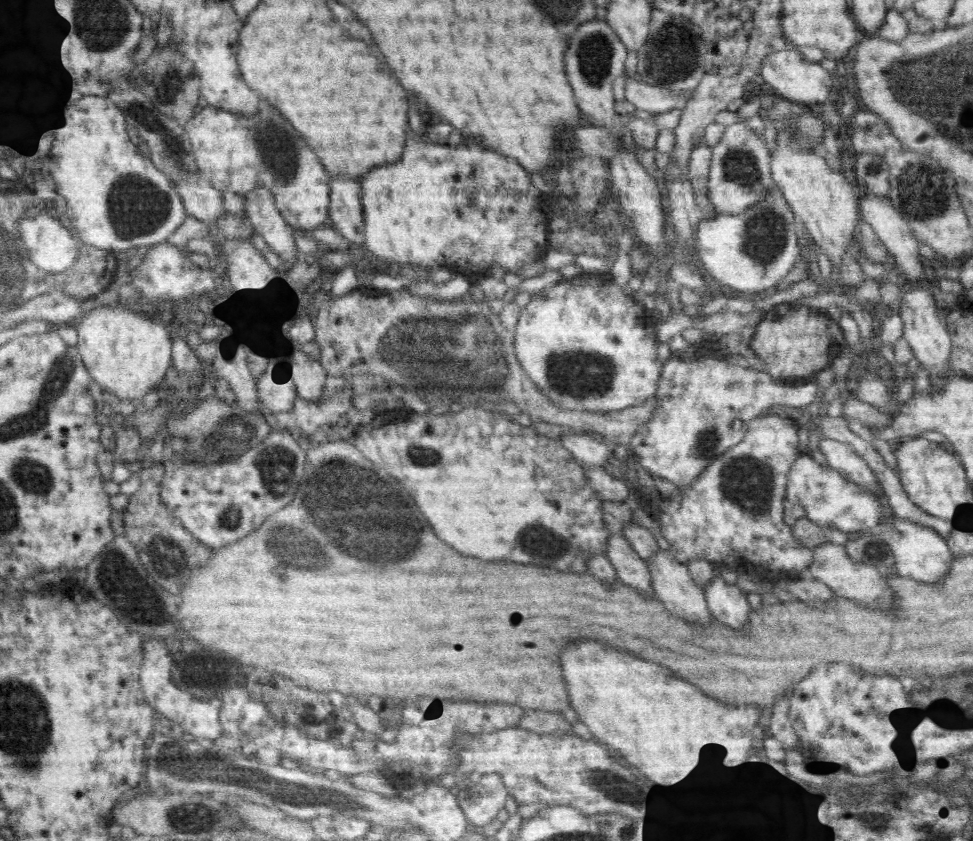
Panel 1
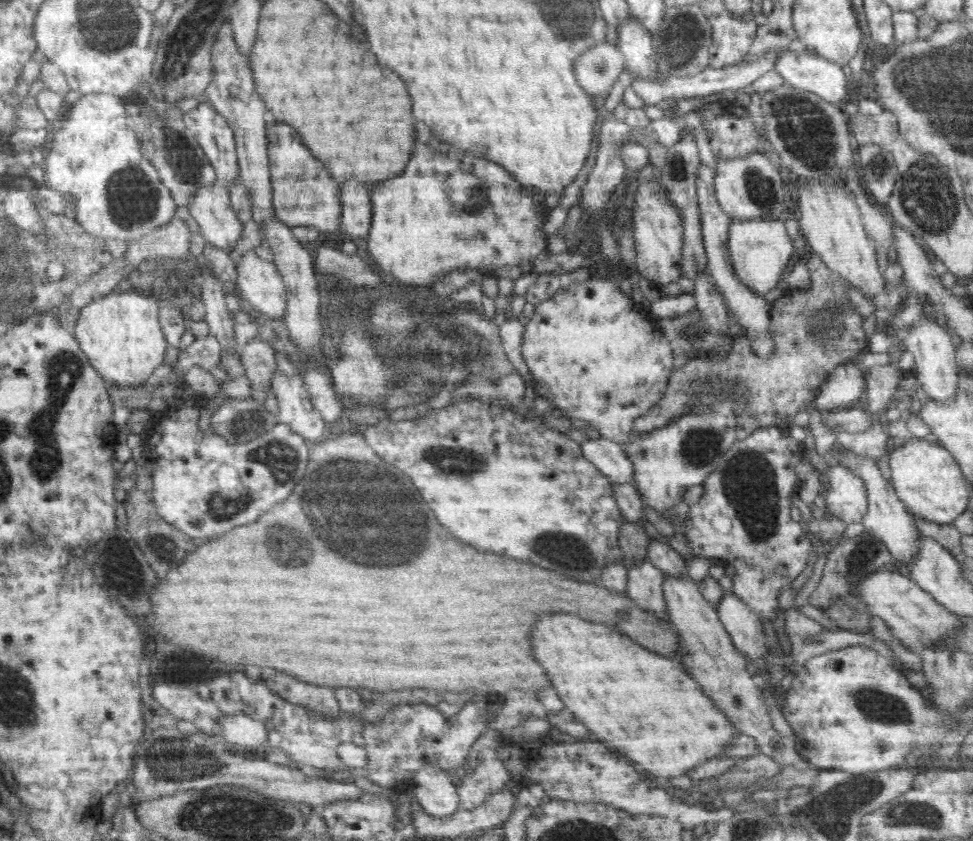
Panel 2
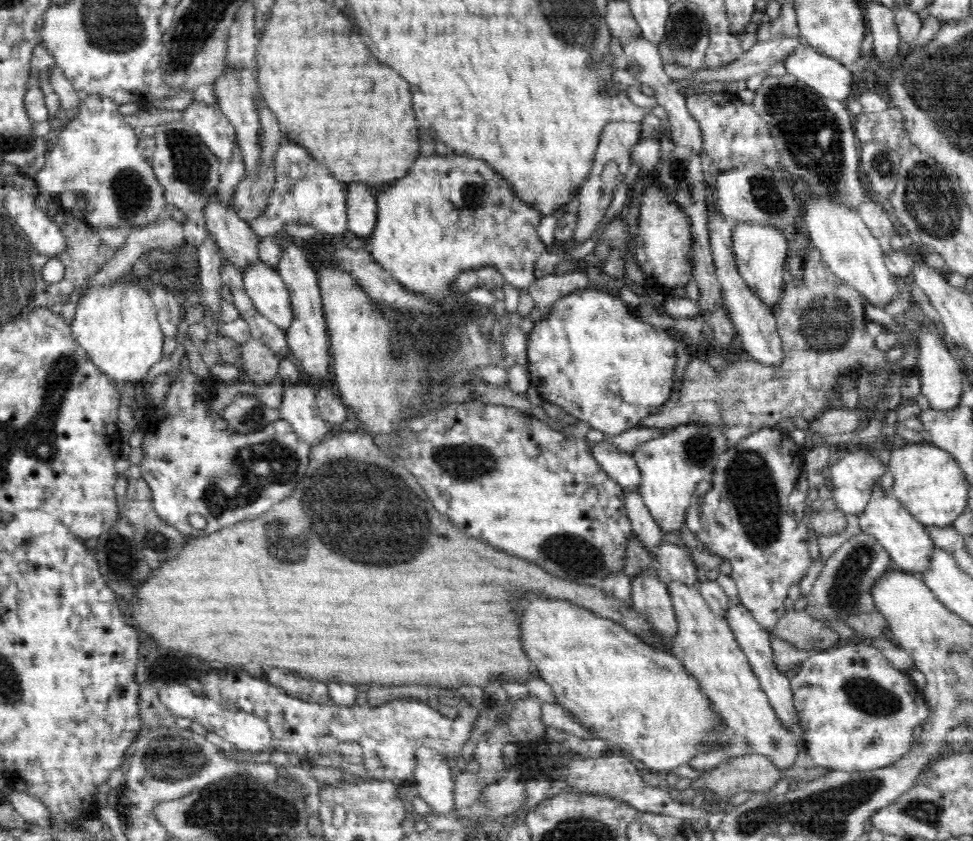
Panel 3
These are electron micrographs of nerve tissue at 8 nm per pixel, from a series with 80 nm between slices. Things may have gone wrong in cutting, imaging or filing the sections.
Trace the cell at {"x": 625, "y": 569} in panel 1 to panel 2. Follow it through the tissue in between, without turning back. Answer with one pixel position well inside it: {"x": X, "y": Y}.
{"x": 645, "y": 581}

